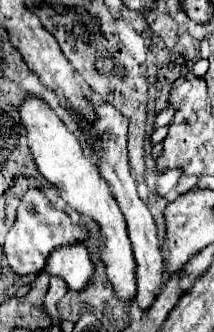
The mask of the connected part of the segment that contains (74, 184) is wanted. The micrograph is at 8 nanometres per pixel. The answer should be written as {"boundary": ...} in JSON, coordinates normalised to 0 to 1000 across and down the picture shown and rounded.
{"boundary":[[[164,283],[117,289],[107,313],[89,319],[98,343],[98,373],[126,392],[126,434],[154,464],[164,500],[192,518],[210,542],[229,542],[304,602],[304,614],[369,645],[425,657],[453,669],[463,687],[463,717],[472,717],[472,783],[491,795],[500,837],[528,861],[528,886],[556,910],[621,910],[631,880],[640,880],[640,849],[631,849],[631,777],[612,753],[612,729],[593,711],[593,675],[584,651],[565,645],[537,590],[509,578],[500,548],[463,524],[444,488],[416,476],[416,464],[388,452],[388,434],[369,428],[360,404],[341,404],[304,367],[257,343],[257,331],[192,301]]]}

